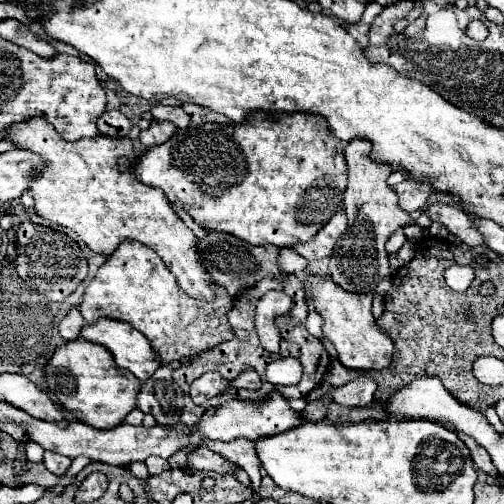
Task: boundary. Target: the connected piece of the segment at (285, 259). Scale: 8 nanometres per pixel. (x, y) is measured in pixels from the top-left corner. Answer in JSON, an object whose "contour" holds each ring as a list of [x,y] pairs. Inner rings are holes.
{"contour":[[[291,248],[280,249],[280,256],[278,256],[278,266],[282,266],[282,270],[286,270],[286,274],[290,272],[304,271],[309,262]]]}

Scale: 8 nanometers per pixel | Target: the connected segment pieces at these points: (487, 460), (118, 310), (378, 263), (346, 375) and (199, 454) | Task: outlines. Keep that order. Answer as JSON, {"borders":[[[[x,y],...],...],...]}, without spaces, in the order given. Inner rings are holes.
{"borders":[[[[458,434],[462,438],[462,442],[466,442],[466,446],[470,448],[470,454],[472,454],[472,460],[474,460],[474,466],[486,474],[490,474],[492,478],[498,478],[498,470],[494,470],[494,464],[492,464],[492,458],[490,454],[486,454],[486,450],[482,450],[482,446],[478,446],[472,438],[466,438],[464,434]]],[[[126,242],[118,246],[118,250],[98,268],[84,292],[80,310],[84,322],[94,322],[102,316],[130,322],[148,338],[152,350],[160,356],[162,366],[168,366],[174,360],[196,356],[210,346],[234,338],[234,330],[226,316],[232,308],[232,298],[226,294],[224,286],[212,284],[210,288],[214,290],[212,302],[188,298],[188,294],[178,290],[174,276],[166,270],[166,266],[162,266],[162,258],[158,258],[154,250],[140,242]]],[[[354,138],[344,148],[346,166],[348,166],[344,212],[348,216],[350,228],[336,242],[336,248],[330,254],[330,270],[328,270],[328,274],[340,288],[360,292],[360,294],[374,292],[378,282],[382,282],[384,278],[390,278],[392,268],[390,268],[384,244],[392,232],[412,224],[410,214],[406,214],[398,206],[394,188],[388,184],[388,176],[394,170],[390,170],[388,166],[382,166],[382,162],[374,162],[370,158],[370,150],[372,146],[364,138]]],[[[334,360],[334,362],[330,364],[328,374],[326,374],[326,378],[324,378],[324,380],[326,380],[326,382],[330,382],[332,386],[342,386],[342,384],[346,384],[346,382],[354,380],[358,374],[360,374],[358,370],[346,368],[346,366],[342,366],[342,362]]],[[[198,446],[192,452],[188,452],[188,466],[194,470],[216,470],[234,474],[234,466],[226,462],[220,454],[212,452],[208,446]]]]}

